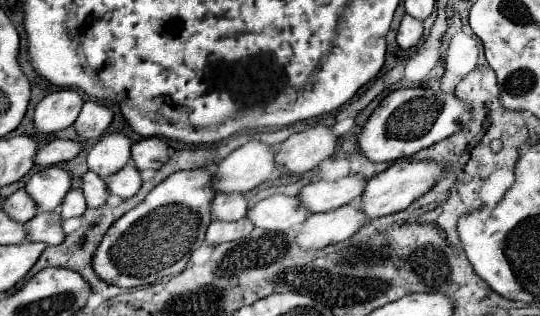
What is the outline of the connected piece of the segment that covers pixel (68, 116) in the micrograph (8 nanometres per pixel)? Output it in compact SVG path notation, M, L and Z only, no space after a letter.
M75 90L51 92L35 106L33 124L39 132L45 132L45 134L65 130L77 120L81 106L83 106L83 100Z

